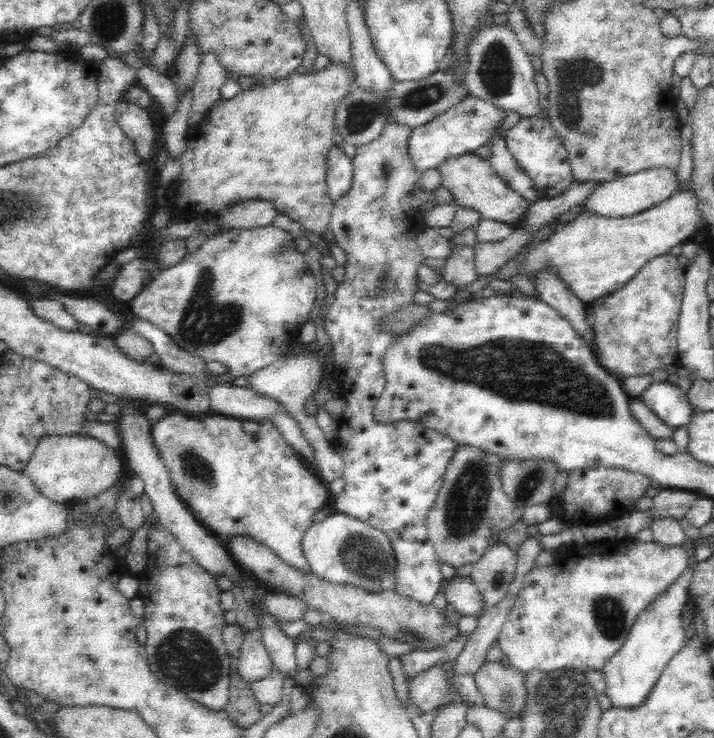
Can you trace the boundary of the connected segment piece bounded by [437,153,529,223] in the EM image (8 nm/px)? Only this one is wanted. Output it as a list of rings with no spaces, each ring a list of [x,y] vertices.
[[[466,153],[458,158],[448,158],[437,169],[441,174],[441,186],[446,187],[452,193],[456,204],[477,210],[481,218],[505,223],[516,222],[522,219],[524,212],[528,210],[526,197],[508,186],[498,176],[490,161],[479,155]]]

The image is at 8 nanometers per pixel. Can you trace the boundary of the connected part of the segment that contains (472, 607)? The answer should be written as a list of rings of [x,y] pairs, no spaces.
[[[454,575],[444,588],[444,596],[462,615],[481,614],[483,598],[471,577]]]

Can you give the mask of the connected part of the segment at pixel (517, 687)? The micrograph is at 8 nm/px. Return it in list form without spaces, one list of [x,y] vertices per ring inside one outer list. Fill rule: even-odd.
[[[501,661],[488,662],[478,670],[478,691],[482,696],[482,702],[486,707],[500,711],[511,718],[520,718],[525,707],[525,686],[523,672],[512,666],[504,666]]]

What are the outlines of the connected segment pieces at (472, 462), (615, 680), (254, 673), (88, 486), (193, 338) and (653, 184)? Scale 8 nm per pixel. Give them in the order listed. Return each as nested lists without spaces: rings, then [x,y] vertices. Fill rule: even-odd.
[[[456,446],[456,452],[450,460],[442,476],[442,486],[436,500],[426,517],[427,535],[433,544],[438,561],[458,568],[464,564],[478,563],[478,560],[486,553],[486,548],[494,543],[496,537],[522,518],[522,514],[514,514],[514,504],[503,491],[499,477],[502,460],[495,454],[484,452],[474,446]]]
[[[686,570],[670,584],[666,592],[656,596],[648,608],[638,614],[624,644],[601,668],[605,678],[605,694],[616,708],[638,708],[670,659],[686,644],[686,626],[681,621],[681,608],[689,601],[692,571]]]
[[[260,629],[244,631],[240,655],[235,662],[239,677],[249,683],[262,680],[272,672],[273,662],[263,643]]]
[[[44,435],[36,445],[26,468],[23,470],[32,479],[34,486],[47,499],[60,505],[67,504],[74,499],[82,500],[95,497],[118,481],[124,470],[124,457],[102,443],[100,439],[90,435]]]
[[[274,225],[261,226],[255,229],[226,229],[225,232],[220,231],[215,235],[206,237],[202,245],[196,252],[188,253],[180,262],[174,264],[168,269],[162,269],[140,290],[136,298],[129,302],[129,308],[134,315],[144,319],[150,324],[165,330],[165,332],[182,348],[185,348],[195,356],[204,357],[208,362],[221,362],[227,366],[227,373],[230,376],[238,378],[239,376],[248,376],[253,372],[268,366],[275,360],[285,357],[283,349],[293,343],[300,328],[308,322],[307,315],[311,312],[313,304],[316,301],[316,276],[312,274],[310,267],[304,261],[303,254],[296,248],[296,239],[294,236],[284,229],[280,229]]]
[[[664,166],[650,167],[634,174],[625,174],[609,181],[602,181],[598,188],[585,198],[583,210],[608,217],[630,216],[668,200],[676,190],[679,190],[679,181],[674,169]]]

